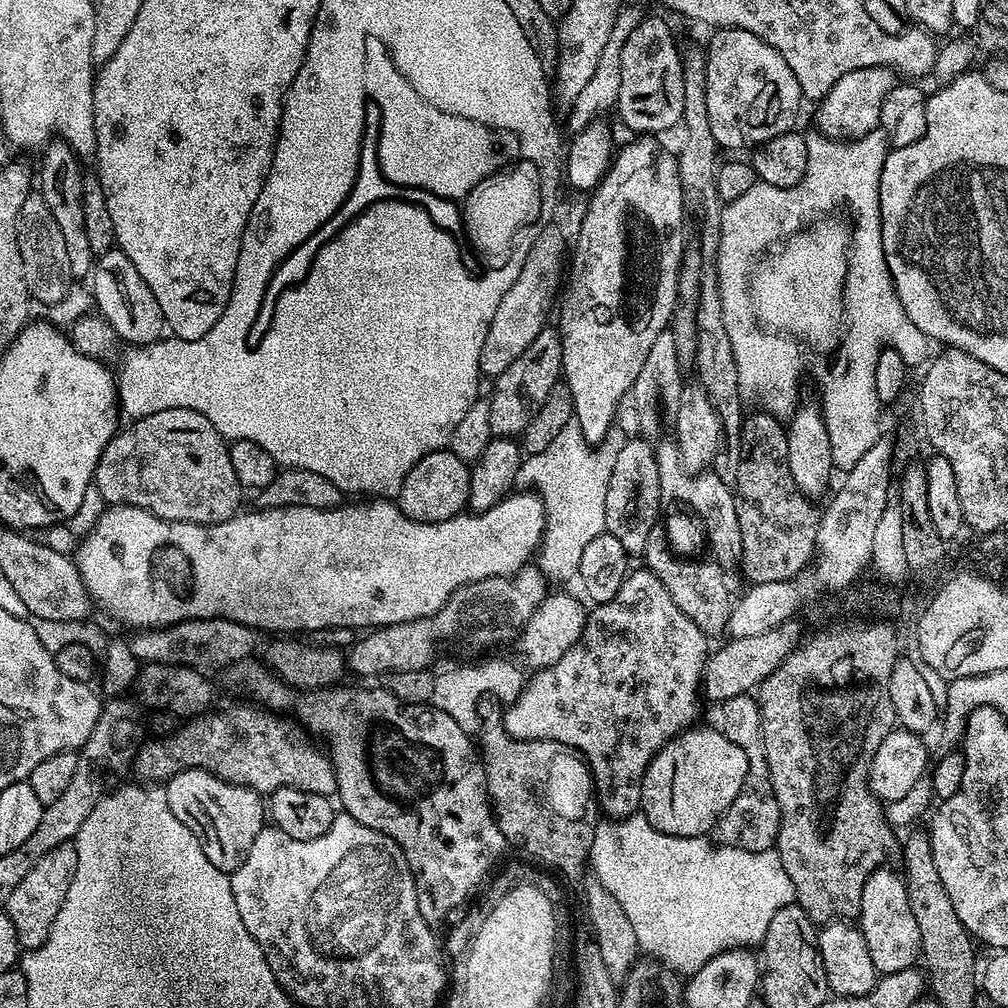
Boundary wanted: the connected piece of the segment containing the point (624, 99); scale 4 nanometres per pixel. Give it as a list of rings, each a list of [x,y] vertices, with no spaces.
[[[645,15],[622,46],[622,86],[618,86],[615,111],[632,134],[657,134],[683,119],[683,59],[672,41],[672,28],[660,16]]]

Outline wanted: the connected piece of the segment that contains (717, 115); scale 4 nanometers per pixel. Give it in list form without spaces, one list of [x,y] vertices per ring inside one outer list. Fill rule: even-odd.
[[[721,28],[711,34],[705,58],[706,111],[717,145],[752,150],[776,135],[793,131],[802,97],[798,78],[786,66],[786,58],[741,28]]]

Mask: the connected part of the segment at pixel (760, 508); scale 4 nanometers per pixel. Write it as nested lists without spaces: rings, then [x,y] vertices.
[[[763,410],[745,415],[741,452],[738,467],[735,469],[734,491],[736,494],[736,509],[742,530],[742,554],[739,565],[744,566],[744,572],[752,584],[774,582],[775,580],[799,577],[803,568],[809,567],[816,546],[816,531],[819,528],[821,513],[817,506],[800,492],[795,485],[794,477],[790,474],[789,459],[787,458],[788,434],[785,425],[777,417]]]

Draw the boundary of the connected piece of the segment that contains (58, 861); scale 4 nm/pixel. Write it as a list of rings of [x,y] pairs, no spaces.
[[[75,843],[54,846],[54,850],[50,850],[50,854],[42,854],[42,858],[34,862],[30,874],[26,874],[26,878],[22,878],[18,886],[14,886],[14,891],[8,899],[6,915],[10,922],[14,922],[21,949],[31,950],[44,945],[54,926],[54,918],[58,918],[58,910],[62,910],[62,902],[66,898],[66,890],[70,886],[75,869]]]

